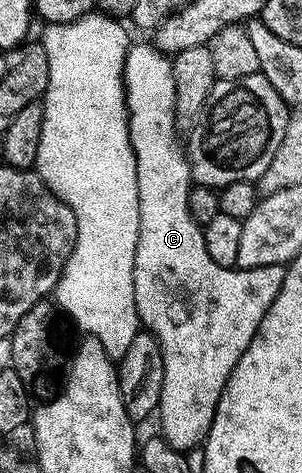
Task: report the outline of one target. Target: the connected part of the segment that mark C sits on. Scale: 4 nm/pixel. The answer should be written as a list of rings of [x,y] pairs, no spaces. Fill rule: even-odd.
[[[153,44],[147,46],[132,45],[125,56],[123,65],[123,88],[127,91],[127,123],[129,124],[129,138],[131,147],[135,153],[135,163],[137,164],[137,196],[139,197],[139,235],[137,236],[137,252],[133,256],[133,300],[137,304],[139,321],[142,329],[146,333],[152,334],[161,348],[161,356],[165,364],[165,384],[161,384],[161,400],[157,411],[159,418],[158,433],[173,448],[184,452],[194,451],[202,447],[206,442],[208,434],[211,433],[213,416],[219,410],[219,401],[221,392],[226,388],[229,376],[237,368],[237,364],[243,361],[245,348],[251,346],[253,336],[259,330],[261,320],[265,320],[265,312],[277,300],[277,292],[283,283],[285,273],[283,266],[266,266],[265,268],[249,268],[241,270],[238,268],[228,268],[221,264],[213,264],[209,260],[209,252],[205,252],[205,236],[198,222],[191,217],[191,212],[187,208],[187,191],[192,185],[191,165],[187,159],[187,152],[184,143],[179,142],[181,137],[180,131],[175,124],[175,85],[173,84],[173,68],[171,67],[172,59],[163,51],[159,50]]]

